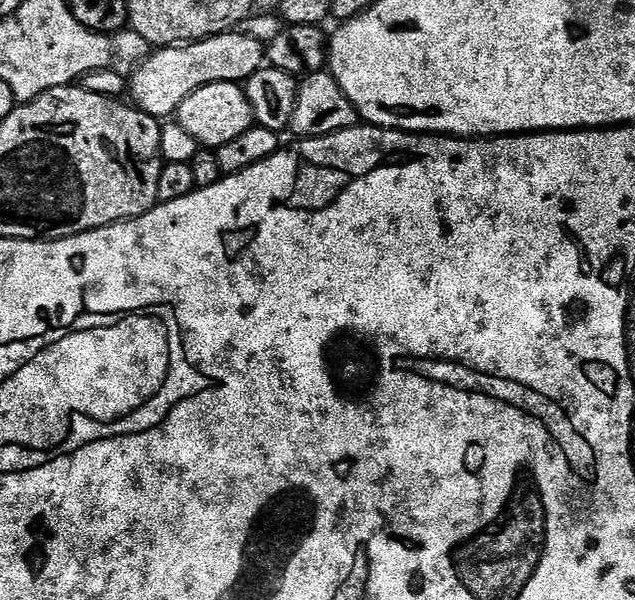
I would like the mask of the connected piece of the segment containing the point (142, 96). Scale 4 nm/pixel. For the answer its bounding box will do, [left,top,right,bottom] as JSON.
[129,32,264,120]

